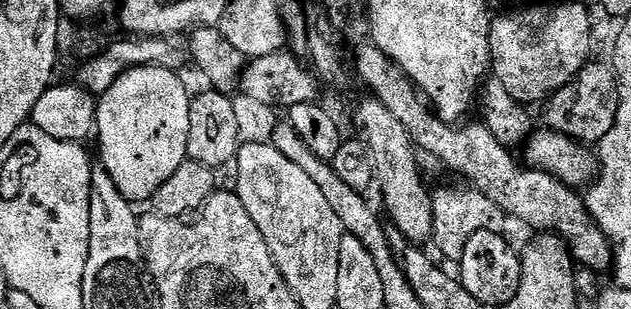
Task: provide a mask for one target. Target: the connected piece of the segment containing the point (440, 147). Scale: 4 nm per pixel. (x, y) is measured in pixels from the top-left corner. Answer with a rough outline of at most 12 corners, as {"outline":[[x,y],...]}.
{"outline":[[375,44],[355,75],[423,153],[473,178],[517,223],[560,235],[588,270],[613,265],[585,199],[520,163],[483,121],[437,118]]}

